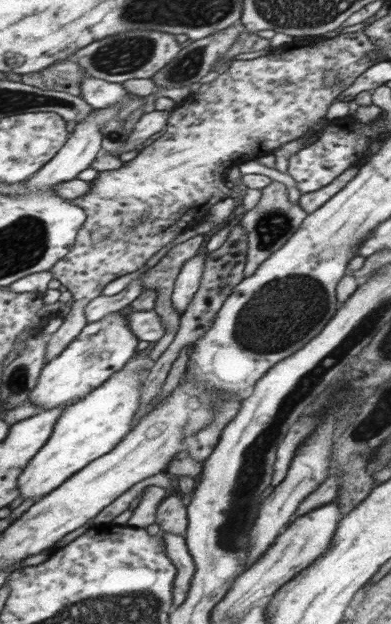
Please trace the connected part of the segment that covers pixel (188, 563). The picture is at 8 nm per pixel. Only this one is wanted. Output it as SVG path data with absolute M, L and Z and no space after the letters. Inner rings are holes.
M160 532L160 535L163 540L163 553L176 569L174 582L172 582L172 604L176 608L182 604L186 591L189 590L189 584L195 571L193 560L187 551L184 536L164 532Z

